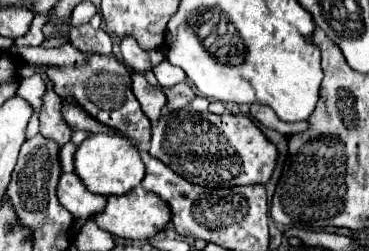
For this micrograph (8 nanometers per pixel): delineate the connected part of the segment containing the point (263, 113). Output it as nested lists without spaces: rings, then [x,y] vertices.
[[[254,103],[250,107],[250,117],[252,119],[258,119],[258,123],[262,123],[264,127],[268,129],[274,129],[278,133],[284,133],[284,135],[294,135],[294,133],[300,133],[300,131],[306,131],[308,129],[308,123],[306,121],[300,121],[300,123],[284,123],[276,117],[276,113],[266,107],[266,105],[258,105]]]

